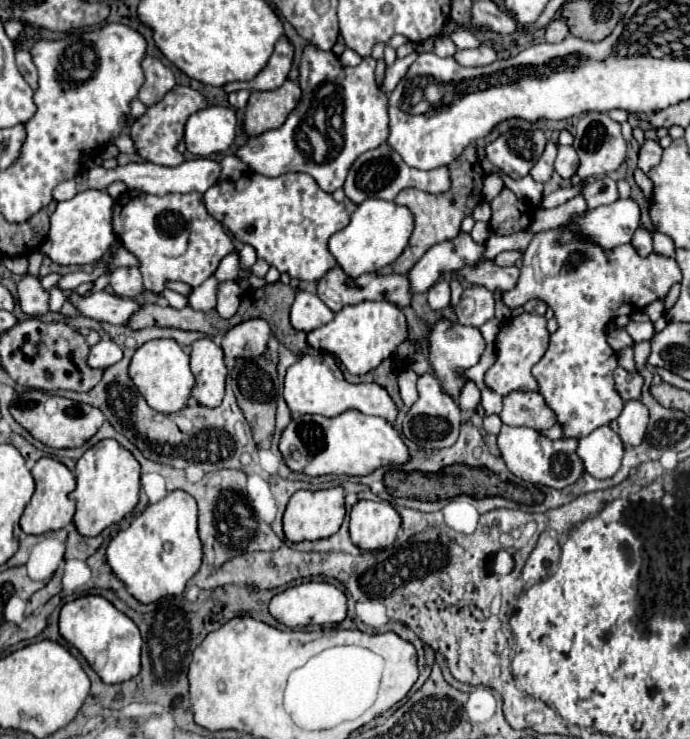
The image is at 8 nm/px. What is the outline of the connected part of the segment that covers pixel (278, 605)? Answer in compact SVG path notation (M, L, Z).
M300 583L278 593L270 601L270 615L286 627L302 625L336 625L346 617L346 595L330 583Z

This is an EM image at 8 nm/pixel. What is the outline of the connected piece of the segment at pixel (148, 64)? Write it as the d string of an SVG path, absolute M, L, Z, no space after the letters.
M144 57L142 69L144 69L146 81L140 89L138 99L146 107L150 107L150 105L156 105L168 91L174 89L176 79L174 79L174 73L170 71L170 67L166 67L160 59L154 59L154 57Z

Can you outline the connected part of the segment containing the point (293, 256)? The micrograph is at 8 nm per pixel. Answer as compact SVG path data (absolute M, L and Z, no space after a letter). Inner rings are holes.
M248 173L238 181L222 181L210 187L204 193L204 205L234 239L252 245L268 265L312 283L318 283L326 271L336 267L336 259L328 251L328 239L350 223L346 207L322 191L308 173L284 173L280 177Z

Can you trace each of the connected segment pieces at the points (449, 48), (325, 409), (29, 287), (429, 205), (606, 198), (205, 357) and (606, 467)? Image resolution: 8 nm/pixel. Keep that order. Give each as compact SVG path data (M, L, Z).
M440 39L434 47L434 53L438 57L452 57L456 53L456 45L452 43L452 39Z
M302 355L292 367L288 367L284 377L284 401L292 413L310 413L310 415L324 415L336 417L348 409L358 409L364 415L376 415L394 423L398 409L386 389L376 383L360 383L352 385L342 377L332 355Z
M36 251L28 255L28 275L18 283L18 303L20 309L30 317L40 317L48 313L48 293L38 281L38 269L42 263L42 253Z
M466 147L460 159L450 165L452 173L452 185L446 193L430 195L420 189L402 189L394 203L404 205L414 215L414 233L410 237L410 249L414 257L422 257L432 245L440 241L454 239L460 233L460 223L466 215L472 215L472 209L482 201L482 183L484 183L484 171L480 167L480 159L476 157L474 147Z
M598 177L598 179L588 179L584 183L582 195L588 203L590 209L596 209L600 205L608 205L614 203L618 199L618 189L616 189L616 181L610 177Z
M208 337L198 339L190 347L190 367L196 379L190 395L204 407L218 407L222 403L226 383L222 349Z
M604 425L580 439L578 455L586 473L596 479L610 479L620 469L624 445L618 433L614 433L610 425Z

